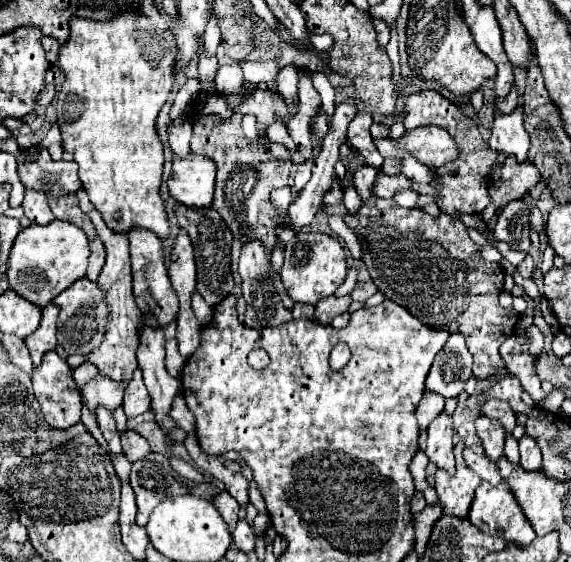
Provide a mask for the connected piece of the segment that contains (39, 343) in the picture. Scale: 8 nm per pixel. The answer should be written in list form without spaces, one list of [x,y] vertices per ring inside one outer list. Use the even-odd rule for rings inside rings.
[[[49,303],[47,307],[43,307],[43,319],[41,319],[39,329],[25,339],[25,345],[33,359],[33,367],[37,367],[41,363],[43,353],[55,349],[55,345],[57,345],[57,339],[55,339],[57,315],[59,315],[59,307],[55,307],[55,303]]]

